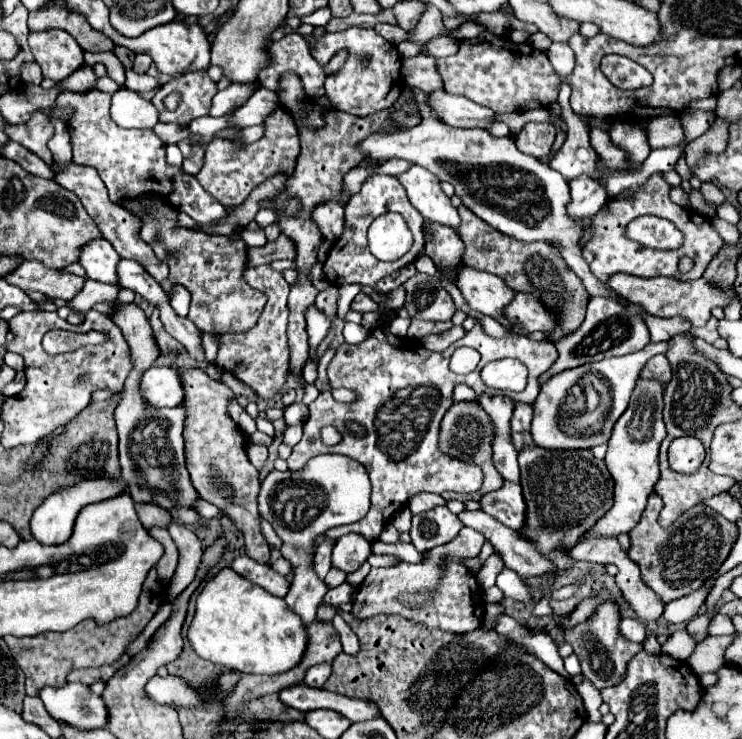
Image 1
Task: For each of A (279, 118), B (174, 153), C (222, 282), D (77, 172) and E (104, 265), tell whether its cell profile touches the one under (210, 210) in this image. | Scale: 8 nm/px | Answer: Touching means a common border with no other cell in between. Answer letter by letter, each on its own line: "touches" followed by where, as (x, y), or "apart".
A: touches (209, 192)
B: touches (166, 159)
C: touches (154, 195)
D: touches (99, 177)
E: apart

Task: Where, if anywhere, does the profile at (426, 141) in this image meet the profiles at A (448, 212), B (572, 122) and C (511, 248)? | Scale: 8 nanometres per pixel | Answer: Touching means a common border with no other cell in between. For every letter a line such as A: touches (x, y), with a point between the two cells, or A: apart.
A: touches (429, 171)
B: touches (556, 171)
C: touches (531, 242)

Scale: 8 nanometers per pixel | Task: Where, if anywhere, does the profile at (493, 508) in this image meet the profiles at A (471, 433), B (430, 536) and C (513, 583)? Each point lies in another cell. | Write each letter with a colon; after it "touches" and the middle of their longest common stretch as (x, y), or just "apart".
A: touches (492, 491)
B: apart
C: apart

